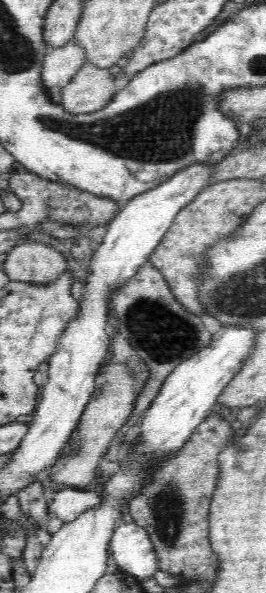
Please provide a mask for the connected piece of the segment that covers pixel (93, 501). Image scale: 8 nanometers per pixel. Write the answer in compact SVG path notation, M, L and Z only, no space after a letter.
M67 487L58 491L48 506L50 516L58 516L64 523L76 520L80 514L90 508L98 508L102 497L95 491Z

